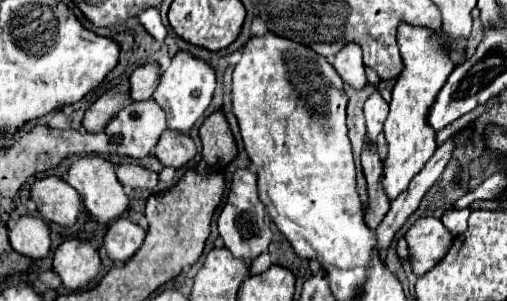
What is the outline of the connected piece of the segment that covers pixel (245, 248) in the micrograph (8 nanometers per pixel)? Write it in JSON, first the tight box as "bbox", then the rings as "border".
{"bbox":[218,168,272,258],"border":[[[248,168],[236,170],[232,176],[232,188],[228,194],[228,200],[220,212],[218,218],[218,230],[224,240],[224,246],[236,256],[236,258],[258,258],[272,240],[272,230],[264,224],[264,204],[258,198],[256,190],[256,174]]]}

